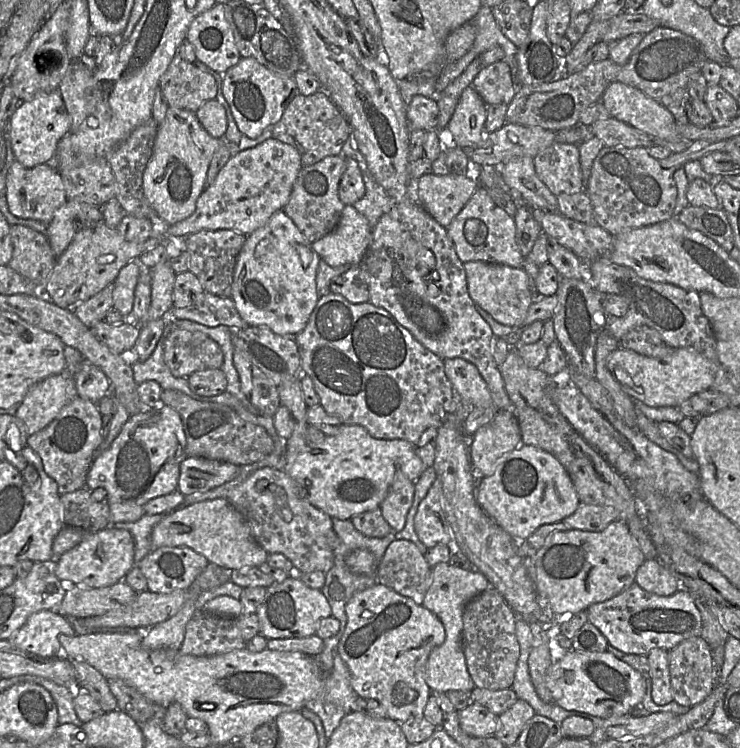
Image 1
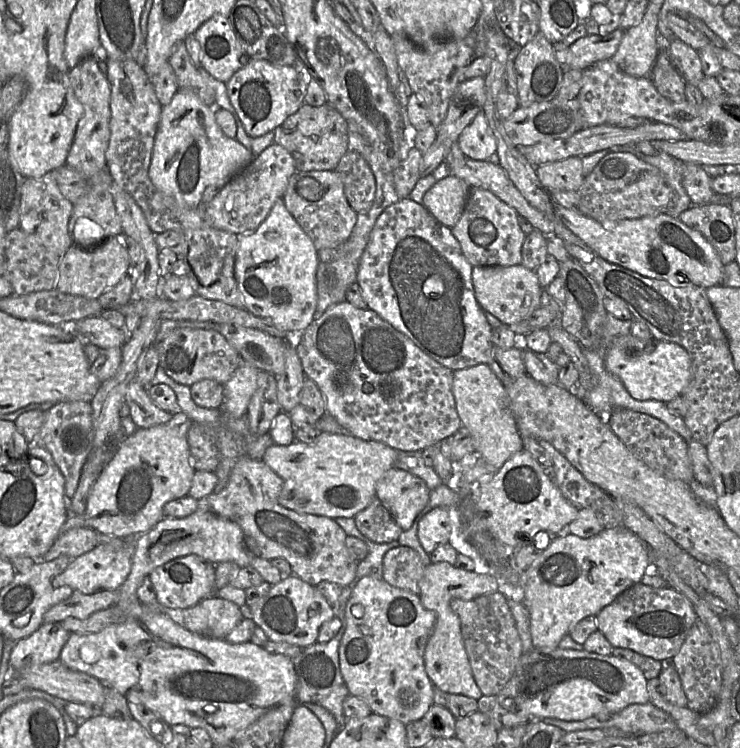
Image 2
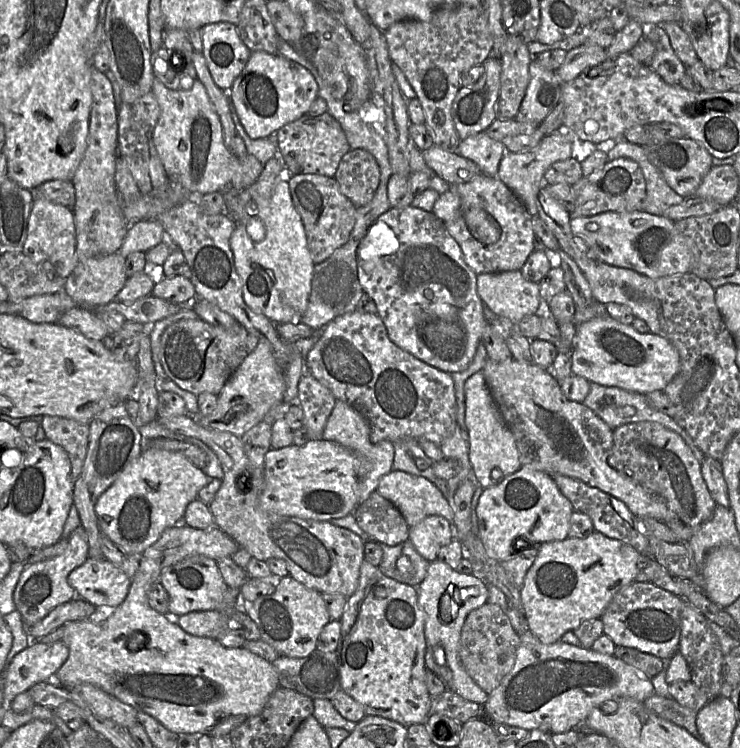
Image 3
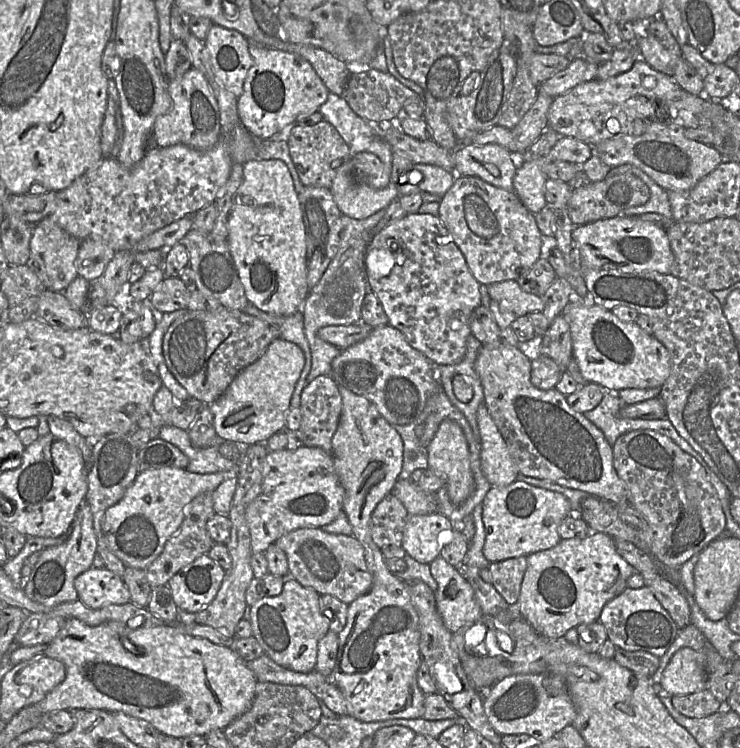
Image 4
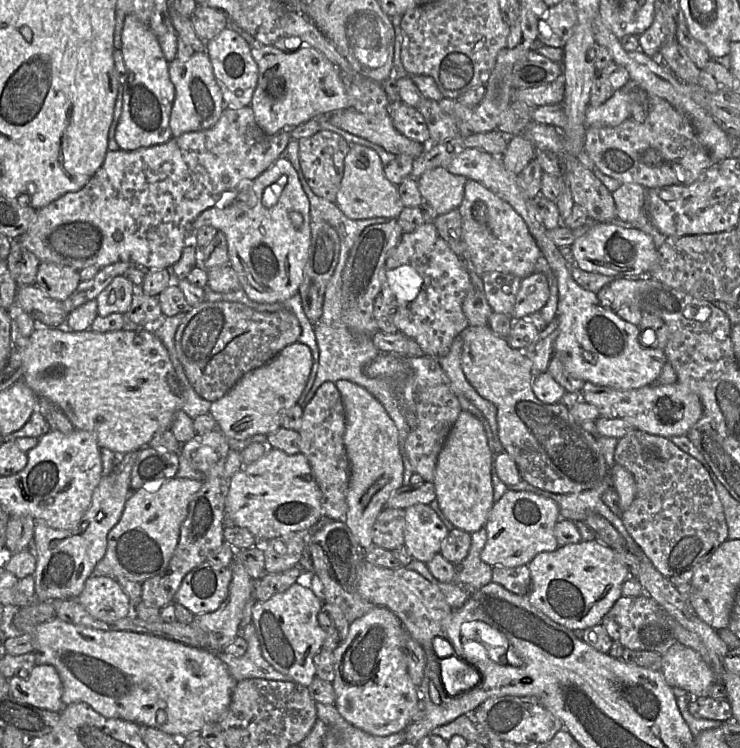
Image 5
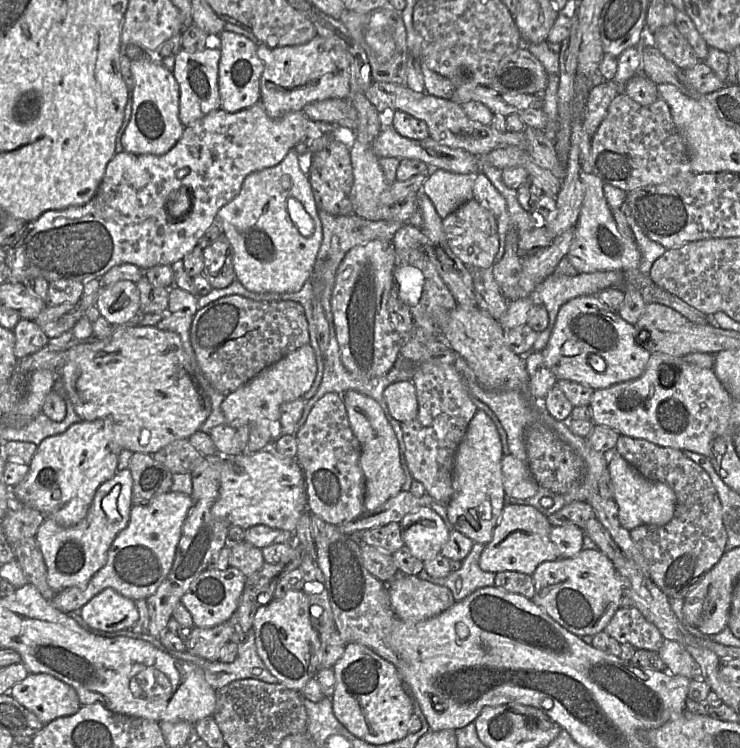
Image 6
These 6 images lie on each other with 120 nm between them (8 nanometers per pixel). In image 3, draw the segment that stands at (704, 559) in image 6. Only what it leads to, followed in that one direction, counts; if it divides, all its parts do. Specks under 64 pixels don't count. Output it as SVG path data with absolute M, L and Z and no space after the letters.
M652 421L624 424L614 430L613 446L608 458L609 465L631 478L648 493L662 497L668 507L667 521L663 521L678 537L689 541L698 527L710 519L717 506L702 476L700 462L691 448L676 432Z

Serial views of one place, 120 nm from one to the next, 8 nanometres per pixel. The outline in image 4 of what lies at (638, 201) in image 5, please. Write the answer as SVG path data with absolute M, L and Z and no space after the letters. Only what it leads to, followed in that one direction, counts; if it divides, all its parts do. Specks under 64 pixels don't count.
M624 164L615 168L611 168L610 173L613 175L633 174L640 178L650 190L650 198L645 204L627 208L622 212L622 215L640 216L646 213L657 213L667 218L672 218L672 211L667 191L659 186L655 181L653 181L642 170L630 164Z

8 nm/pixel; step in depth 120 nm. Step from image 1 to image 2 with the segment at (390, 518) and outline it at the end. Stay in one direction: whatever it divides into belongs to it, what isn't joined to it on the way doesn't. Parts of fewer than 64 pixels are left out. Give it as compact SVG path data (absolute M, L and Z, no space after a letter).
M396 467L386 471L376 483L376 497L403 531L411 528L416 516L427 506L430 492L421 478Z

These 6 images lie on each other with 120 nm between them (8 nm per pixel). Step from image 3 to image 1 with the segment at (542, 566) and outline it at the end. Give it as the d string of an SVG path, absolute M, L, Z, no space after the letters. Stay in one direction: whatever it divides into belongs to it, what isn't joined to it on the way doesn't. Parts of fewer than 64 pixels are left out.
M618 519L600 532L571 529L554 533L533 557L525 559L538 596L539 622L543 625L542 637L535 641L528 658L529 674L539 698L545 703L554 703L547 686L547 671L552 664L550 643L561 633L562 619L629 588L635 583L637 571L646 557L627 523Z

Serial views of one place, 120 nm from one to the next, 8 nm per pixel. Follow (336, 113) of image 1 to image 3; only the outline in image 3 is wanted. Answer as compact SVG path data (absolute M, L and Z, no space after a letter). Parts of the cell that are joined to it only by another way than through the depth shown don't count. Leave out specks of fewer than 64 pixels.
M328 112L314 117L305 114L278 129L276 136L280 158L285 170L292 175L318 174L334 177L342 157L351 149L341 125Z

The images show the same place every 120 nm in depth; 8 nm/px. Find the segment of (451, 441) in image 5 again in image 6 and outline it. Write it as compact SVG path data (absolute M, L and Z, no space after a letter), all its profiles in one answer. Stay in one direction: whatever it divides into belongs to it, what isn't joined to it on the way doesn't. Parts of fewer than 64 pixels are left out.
M478 410L458 446L453 469L453 495L446 505L449 521L474 543L487 545L505 507L501 462L504 457L499 432L493 420Z

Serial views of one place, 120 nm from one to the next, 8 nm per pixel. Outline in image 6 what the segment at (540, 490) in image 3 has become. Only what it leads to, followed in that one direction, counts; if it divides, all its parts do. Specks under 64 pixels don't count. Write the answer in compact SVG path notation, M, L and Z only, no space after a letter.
M507 504L493 531L492 540L485 545L479 566L485 572L516 571L531 575L545 561L560 558L557 547L550 539L550 525L547 516L535 507L525 504Z

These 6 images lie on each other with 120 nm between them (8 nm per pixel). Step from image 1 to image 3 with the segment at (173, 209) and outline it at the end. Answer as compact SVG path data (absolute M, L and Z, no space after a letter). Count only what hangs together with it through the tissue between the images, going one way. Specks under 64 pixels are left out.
M155 78L152 85L160 107L160 115L154 129L153 142L169 180L177 180L186 189L202 195L236 189L241 191L253 184L261 174L263 164L251 154L238 158L225 145L223 128L203 83L195 79L187 89L172 90Z

